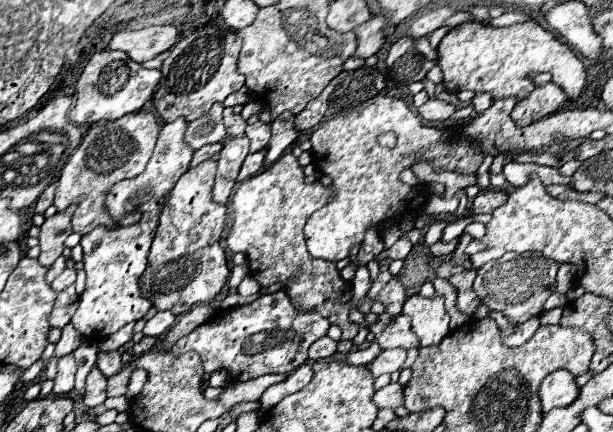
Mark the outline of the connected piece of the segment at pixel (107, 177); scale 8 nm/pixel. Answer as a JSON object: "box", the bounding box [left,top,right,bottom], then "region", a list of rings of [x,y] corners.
{"box":[54,111,160,235],"region":[[[150,111],[130,113],[130,115],[124,115],[112,123],[92,125],[88,129],[88,133],[84,135],[76,153],[68,159],[68,163],[62,169],[60,179],[58,179],[56,197],[54,197],[54,205],[60,213],[64,209],[68,209],[70,205],[76,205],[76,211],[72,215],[72,231],[74,233],[86,235],[98,225],[106,225],[106,227],[114,229],[114,227],[138,223],[140,211],[124,213],[124,217],[120,217],[120,221],[114,221],[112,215],[108,215],[104,201],[108,197],[108,191],[118,181],[136,177],[140,171],[144,171],[148,159],[152,157],[158,133],[160,133],[158,117]]]}

